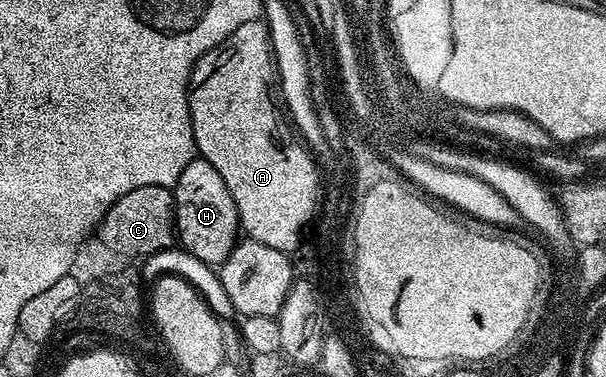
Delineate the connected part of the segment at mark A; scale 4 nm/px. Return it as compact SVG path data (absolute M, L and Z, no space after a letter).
M259 19L236 27L229 41L217 45L196 62L190 70L190 118L197 156L212 163L212 167L220 171L220 179L224 179L228 191L232 191L241 232L256 239L256 243L291 254L304 240L304 215L316 197L314 173L317 174L319 168L310 150L296 136L280 104L274 47L270 44L271 26L264 22Z

